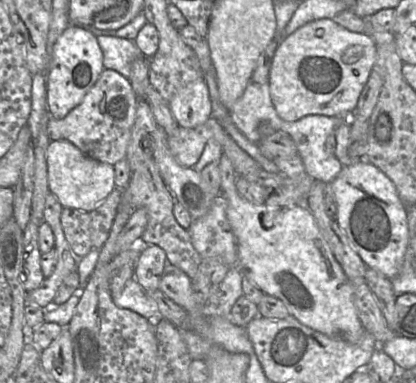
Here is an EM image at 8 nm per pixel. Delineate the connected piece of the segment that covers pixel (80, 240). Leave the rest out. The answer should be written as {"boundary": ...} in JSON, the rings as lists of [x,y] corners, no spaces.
{"boundary":[[[63,207],[60,222],[73,255],[78,258],[87,255],[92,249],[89,212]]]}

